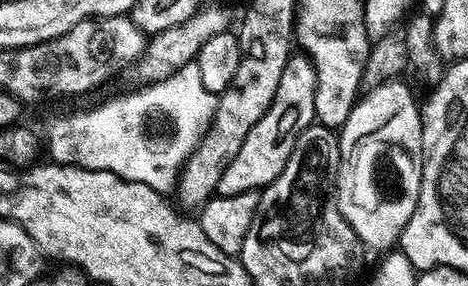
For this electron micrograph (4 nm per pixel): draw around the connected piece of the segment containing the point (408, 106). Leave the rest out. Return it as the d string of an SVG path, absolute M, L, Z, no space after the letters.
M393 79L386 84L377 85L376 88L364 91L361 98L356 100L349 118L337 132L339 138L339 209L345 218L345 222L349 222L349 226L353 226L353 230L359 235L359 241L368 249L391 250L398 245L409 218L413 218L413 210L417 210L417 202L421 194L421 182L423 181L423 117L417 100L415 104L414 94L405 85L399 83L401 82L398 79Z

